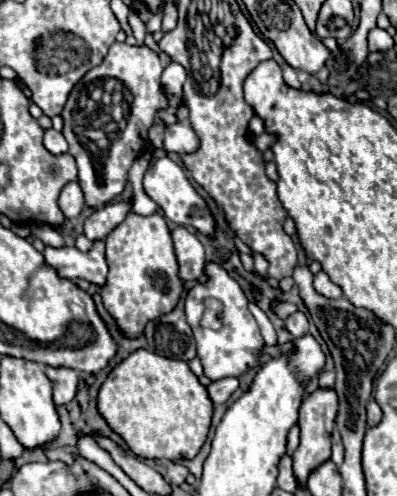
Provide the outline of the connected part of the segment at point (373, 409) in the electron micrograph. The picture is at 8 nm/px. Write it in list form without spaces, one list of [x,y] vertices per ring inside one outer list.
[[[371,399],[371,401],[367,403],[367,427],[375,427],[379,421],[381,421],[381,409],[379,409],[379,405]]]

